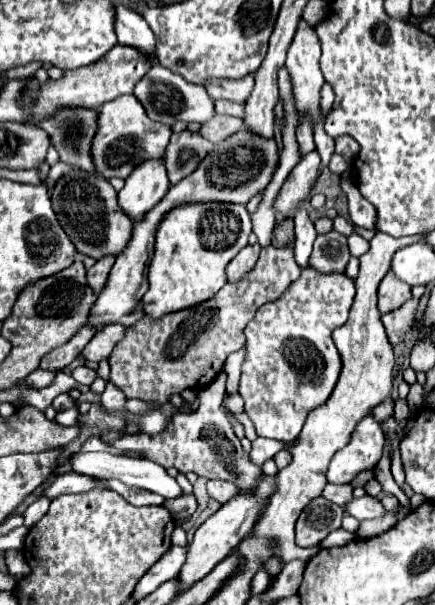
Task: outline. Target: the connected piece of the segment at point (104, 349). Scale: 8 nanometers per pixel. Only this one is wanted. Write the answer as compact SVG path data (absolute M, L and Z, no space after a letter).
M109 324L109 326L105 326L105 328L99 330L99 332L91 338L91 342L83 348L81 358L93 360L93 362L99 362L99 360L103 360L103 358L109 358L111 350L113 350L115 344L123 338L125 330L127 330L127 326L123 326L123 324Z

